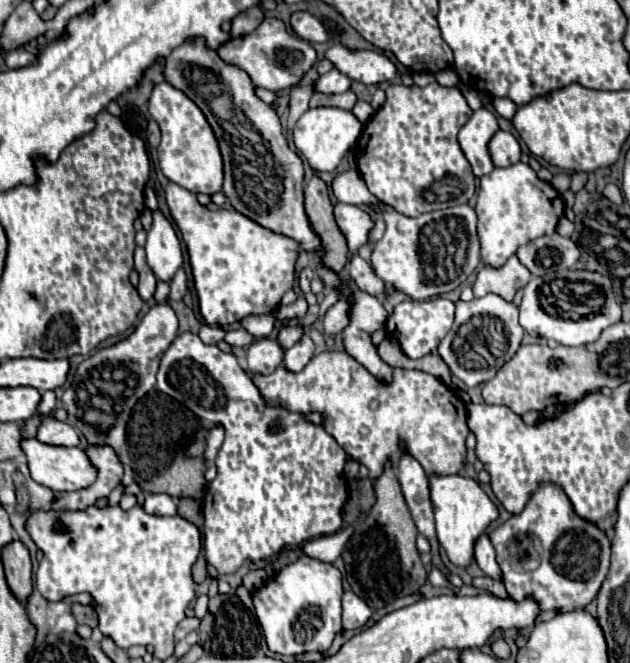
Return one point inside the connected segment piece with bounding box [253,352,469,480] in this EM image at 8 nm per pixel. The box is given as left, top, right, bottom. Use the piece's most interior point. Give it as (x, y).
(370, 421)

